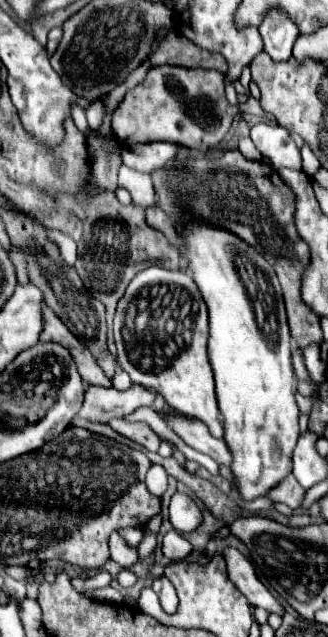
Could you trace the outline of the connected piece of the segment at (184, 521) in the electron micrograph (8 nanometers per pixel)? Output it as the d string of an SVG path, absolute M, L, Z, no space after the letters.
M177 491L170 501L169 520L177 531L191 533L201 525L203 517L201 517L197 503L191 497L187 497L185 493Z

